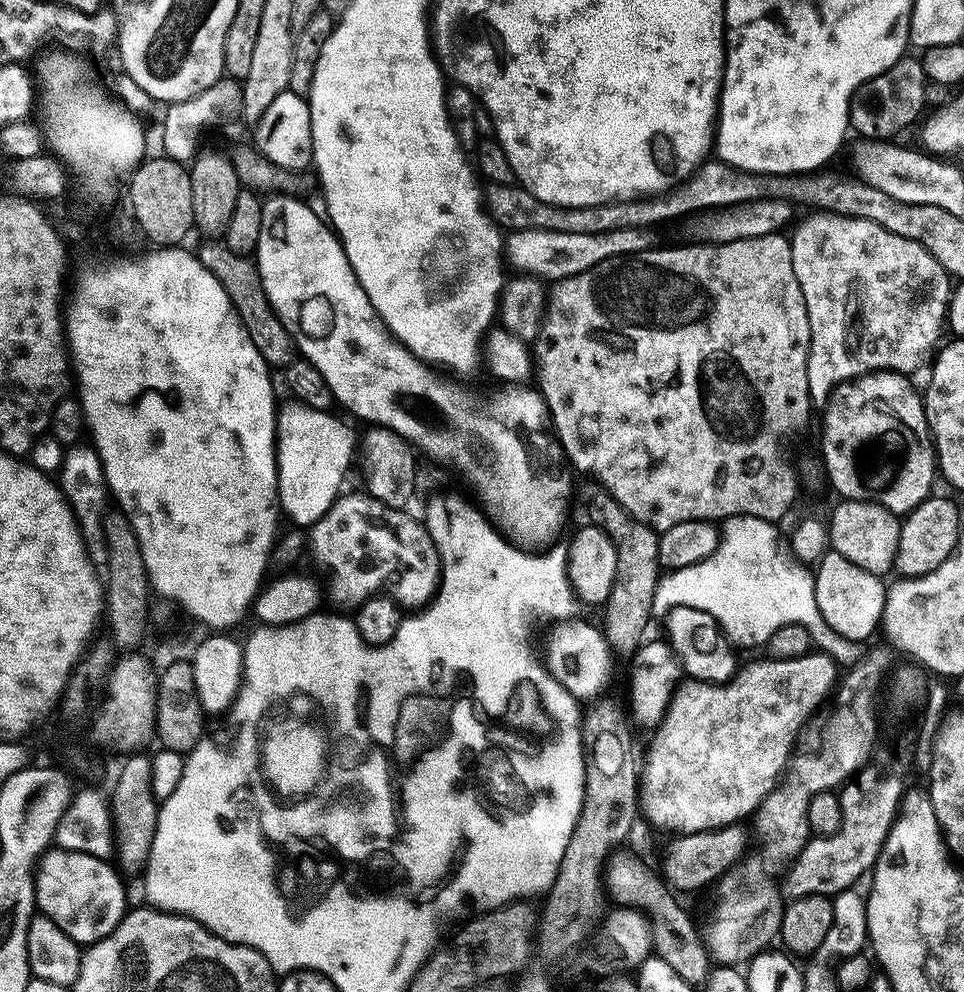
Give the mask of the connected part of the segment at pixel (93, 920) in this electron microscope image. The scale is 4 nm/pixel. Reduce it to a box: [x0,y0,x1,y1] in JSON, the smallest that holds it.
[34,846,126,946]

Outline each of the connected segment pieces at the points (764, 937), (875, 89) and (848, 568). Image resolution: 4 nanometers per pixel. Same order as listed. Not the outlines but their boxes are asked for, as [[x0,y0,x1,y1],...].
[[702,862,786,966],[848,58,926,142],[815,550,887,642]]

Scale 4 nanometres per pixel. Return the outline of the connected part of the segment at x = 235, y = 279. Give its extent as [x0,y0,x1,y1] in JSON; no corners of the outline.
[198,244,297,369]

